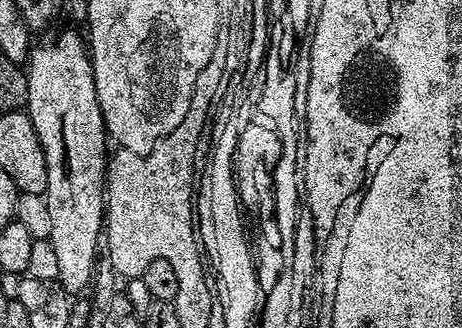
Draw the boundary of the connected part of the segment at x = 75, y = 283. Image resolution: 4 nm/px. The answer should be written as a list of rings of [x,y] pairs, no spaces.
[[[61,30],[50,42],[34,45],[27,59],[29,75],[29,104],[27,113],[31,124],[35,124],[35,132],[39,136],[39,144],[43,148],[43,156],[47,160],[47,188],[44,196],[47,200],[47,213],[51,215],[51,232],[48,238],[55,244],[59,276],[57,281],[70,295],[77,296],[89,286],[92,266],[96,260],[96,244],[103,237],[103,223],[107,209],[107,187],[105,171],[107,169],[107,153],[105,154],[105,121],[99,108],[99,100],[95,92],[93,79],[93,62],[87,53],[87,42],[73,30]]]

